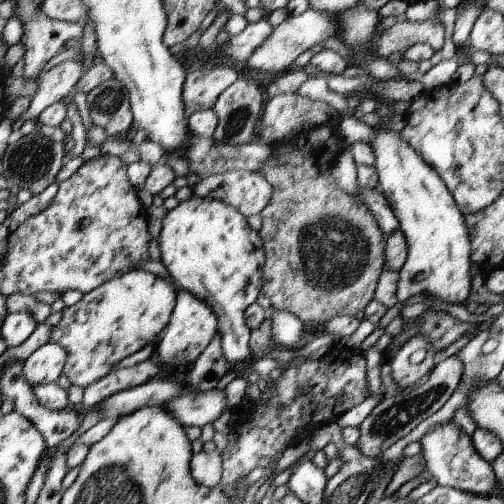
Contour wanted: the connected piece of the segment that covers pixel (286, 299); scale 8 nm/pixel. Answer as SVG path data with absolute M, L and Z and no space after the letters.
M329 120L323 126L297 134L295 138L275 146L275 160L263 162L255 172L261 174L273 188L269 204L261 210L261 230L265 264L261 296L271 300L271 310L285 310L295 314L307 328L323 326L335 316L355 318L357 312L373 300L377 280L385 266L387 236L383 236L371 210L357 198L337 186L331 168L339 152L345 148L337 134L337 122Z

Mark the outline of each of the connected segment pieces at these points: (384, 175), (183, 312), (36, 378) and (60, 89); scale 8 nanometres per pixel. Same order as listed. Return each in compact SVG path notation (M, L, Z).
M381 124L379 128L373 128L373 132L375 132L375 136L373 136L369 146L371 146L373 156L375 156L373 168L379 174L377 190L387 198L387 204L391 206L395 218L399 220L399 230L401 230L405 244L407 244L407 258L405 258L405 264L399 270L397 300L403 304L407 298L411 298L415 294L423 294L423 296L431 296L439 302L463 304L469 296L471 280L473 280L473 276L469 276L471 240L469 240L469 232L467 232L467 226L465 226L463 212L459 210L455 198L447 190L441 176L429 164L425 164L423 158L399 134L389 134L385 130L385 124Z
M181 290L181 292L177 292L177 300L173 306L171 318L169 318L165 330L159 334L161 340L155 344L155 358L163 364L171 364L173 368L193 364L199 358L199 354L203 354L203 350L211 344L211 340L217 332L219 332L217 330L217 316L211 310L211 306L207 306L197 296Z
M45 344L31 352L23 362L23 380L29 386L47 386L55 384L63 374L63 366L67 360L67 352L59 344Z
M67 60L67 62L63 62L63 64L53 66L53 68L47 70L45 74L37 76L39 88L37 88L35 96L31 98L29 108L25 110L25 114L19 116L19 120L35 122L35 118L37 118L47 106L59 102L65 94L69 94L69 92L77 86L81 74L83 74L83 64L81 64L81 62L75 62L75 60Z

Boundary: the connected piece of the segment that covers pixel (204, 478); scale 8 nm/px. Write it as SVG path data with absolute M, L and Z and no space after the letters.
M197 452L191 456L191 478L199 484L199 486L207 486L209 490L217 490L219 482L221 482L221 454L215 452Z

